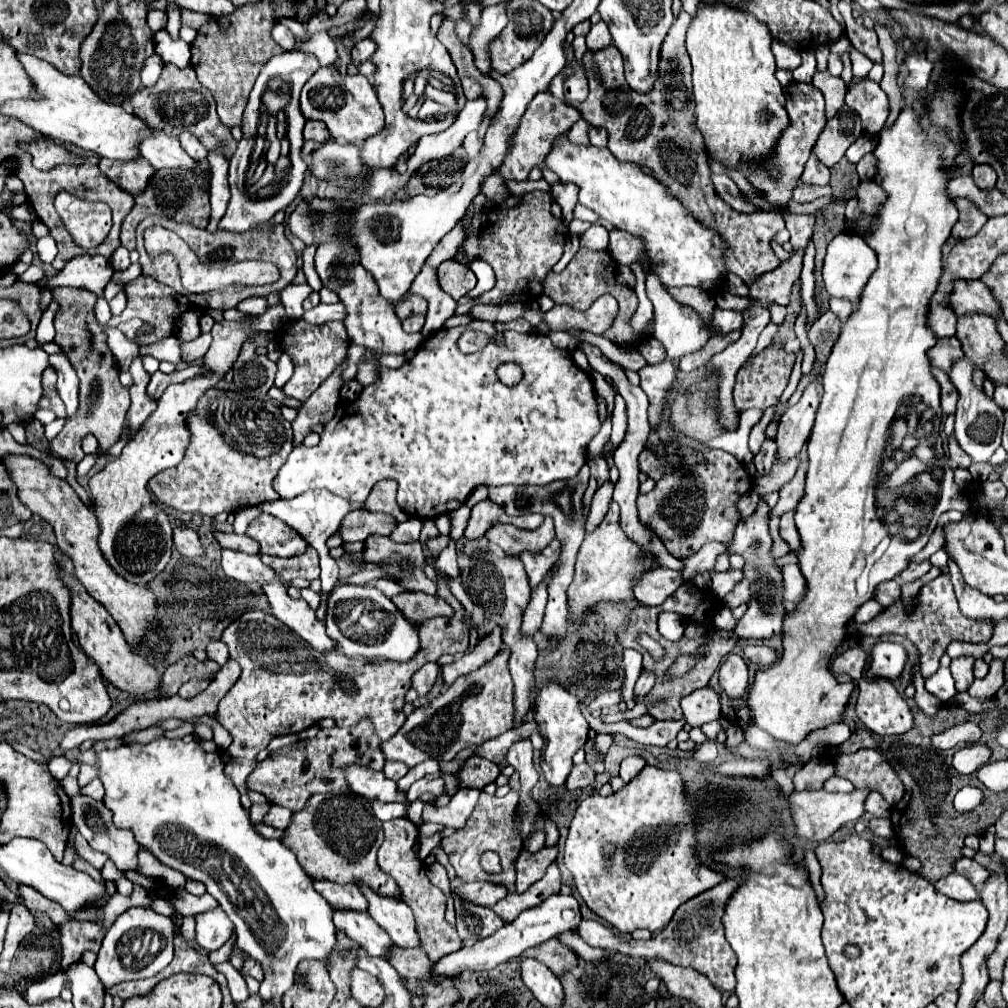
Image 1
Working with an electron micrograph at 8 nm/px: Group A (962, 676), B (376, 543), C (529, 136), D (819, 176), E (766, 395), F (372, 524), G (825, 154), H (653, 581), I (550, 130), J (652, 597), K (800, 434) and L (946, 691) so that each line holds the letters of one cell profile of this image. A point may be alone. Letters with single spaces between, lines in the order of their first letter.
A
B
C I
D
E
F
G
H J
K
L

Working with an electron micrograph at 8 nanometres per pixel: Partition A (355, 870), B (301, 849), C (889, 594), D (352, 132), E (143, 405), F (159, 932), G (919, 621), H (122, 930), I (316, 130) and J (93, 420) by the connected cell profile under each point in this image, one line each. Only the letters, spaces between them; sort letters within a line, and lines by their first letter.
A B
C
D
E
F H
G
I
J

